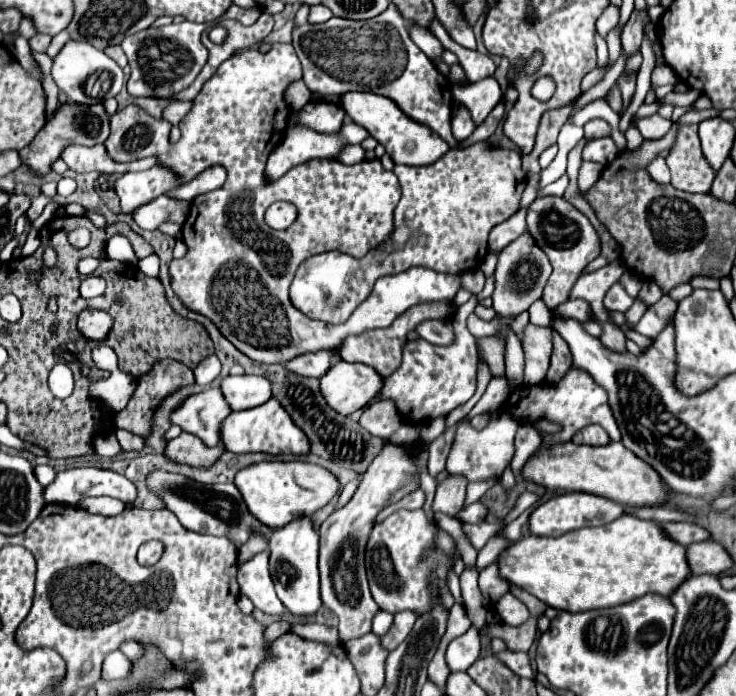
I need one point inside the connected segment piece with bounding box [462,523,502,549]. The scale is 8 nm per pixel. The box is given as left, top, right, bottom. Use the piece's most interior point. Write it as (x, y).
(478, 534)

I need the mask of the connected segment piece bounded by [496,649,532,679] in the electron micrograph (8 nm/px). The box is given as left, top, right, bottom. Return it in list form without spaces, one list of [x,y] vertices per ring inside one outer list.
[[[500,651],[496,655],[512,673],[516,673],[518,677],[530,677],[532,679],[532,667],[530,667],[530,659],[526,653],[512,653],[512,651]]]

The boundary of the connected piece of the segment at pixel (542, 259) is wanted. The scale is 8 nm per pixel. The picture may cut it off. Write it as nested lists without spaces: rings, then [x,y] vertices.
[[[524,231],[518,239],[508,243],[500,255],[498,255],[498,265],[494,271],[494,311],[498,315],[520,315],[526,311],[536,299],[542,297],[542,289],[552,273],[552,265],[546,257],[546,253],[536,247],[536,241]]]

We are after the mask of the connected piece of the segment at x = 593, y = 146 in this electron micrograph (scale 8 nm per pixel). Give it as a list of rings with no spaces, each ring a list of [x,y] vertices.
[[[612,137],[608,139],[592,139],[584,145],[584,151],[582,151],[582,159],[588,159],[588,161],[596,161],[600,165],[608,165],[620,151],[616,149]]]

